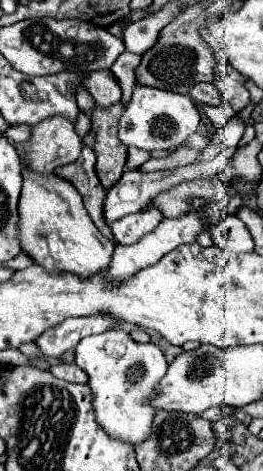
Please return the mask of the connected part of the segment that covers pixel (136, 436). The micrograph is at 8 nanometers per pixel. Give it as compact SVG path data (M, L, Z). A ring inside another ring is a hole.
M111 329L101 335L91 335L75 347L77 365L89 375L89 385L95 395L93 407L99 425L113 437L137 445L151 433L155 411L145 403L153 393L155 383L167 373L167 361L161 349L153 343L135 343L123 329Z

